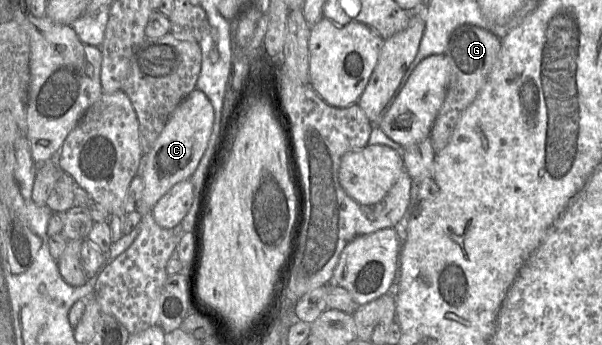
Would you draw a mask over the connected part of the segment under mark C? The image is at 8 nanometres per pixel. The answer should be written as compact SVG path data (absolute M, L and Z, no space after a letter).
M195 88L169 116L164 129L147 154L143 172L144 213L152 211L156 203L175 184L190 180L207 148L212 132L214 111L206 94Z

